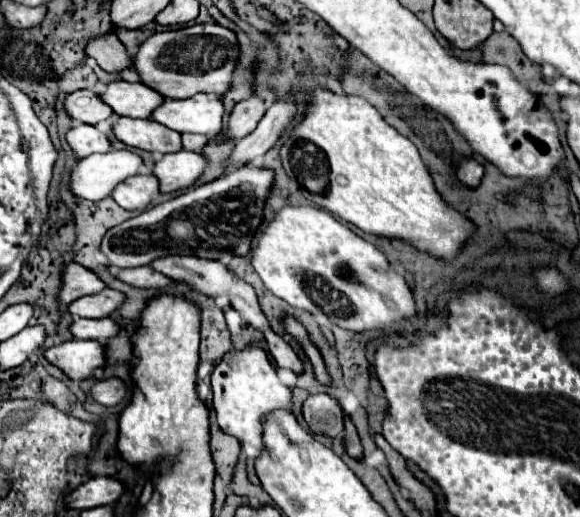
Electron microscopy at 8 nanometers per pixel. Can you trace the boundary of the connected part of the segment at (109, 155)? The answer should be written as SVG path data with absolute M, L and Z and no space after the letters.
M109 150L105 154L93 154L93 156L87 156L83 160L79 160L73 170L71 170L71 178L69 178L69 190L77 196L77 198L83 198L83 200L103 200L107 198L113 188L129 178L129 176L135 176L141 172L141 166L143 166L143 160L129 152L129 150Z

